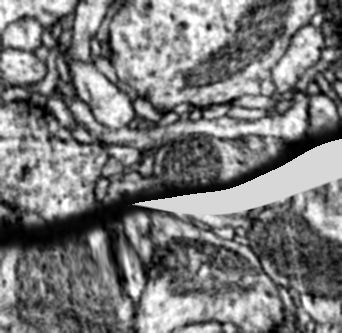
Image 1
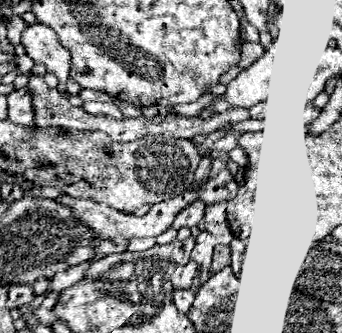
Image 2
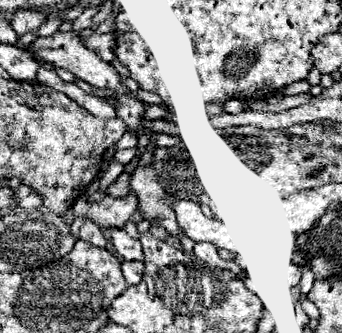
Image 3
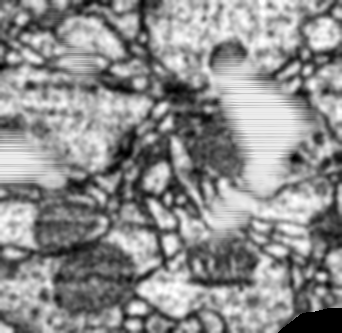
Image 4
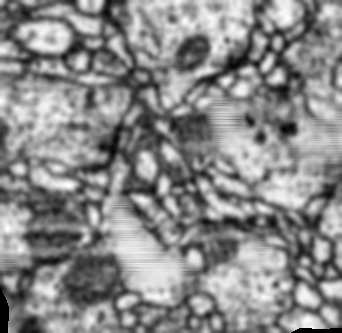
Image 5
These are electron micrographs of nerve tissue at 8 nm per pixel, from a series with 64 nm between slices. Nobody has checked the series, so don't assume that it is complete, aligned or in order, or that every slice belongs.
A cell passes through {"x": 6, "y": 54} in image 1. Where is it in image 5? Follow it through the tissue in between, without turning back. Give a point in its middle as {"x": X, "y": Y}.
{"x": 7, "y": 49}

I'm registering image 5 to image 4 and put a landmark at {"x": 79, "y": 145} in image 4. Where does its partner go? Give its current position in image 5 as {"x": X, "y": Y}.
{"x": 56, "y": 145}

